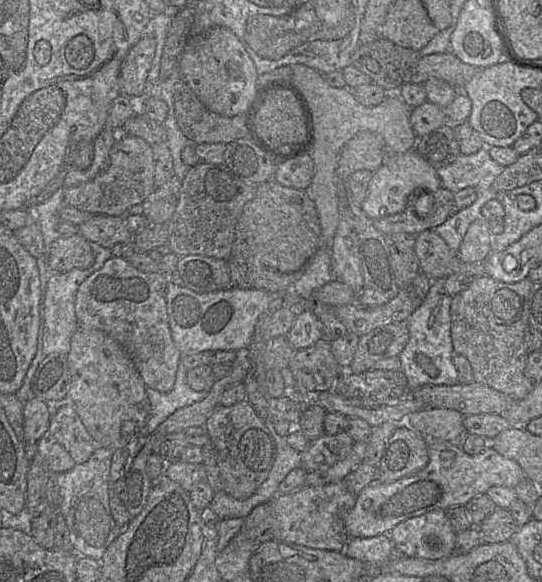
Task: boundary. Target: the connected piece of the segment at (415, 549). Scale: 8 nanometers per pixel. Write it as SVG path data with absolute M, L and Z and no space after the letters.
M441 509L402 521L389 534L404 556L428 560L451 556L457 537L446 510Z

